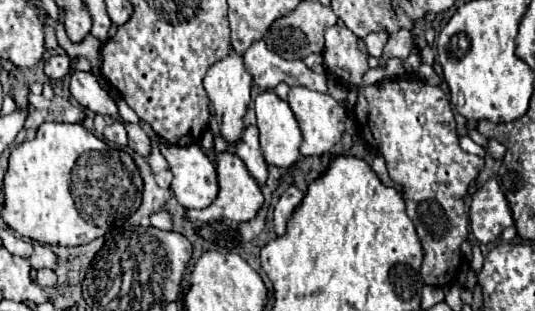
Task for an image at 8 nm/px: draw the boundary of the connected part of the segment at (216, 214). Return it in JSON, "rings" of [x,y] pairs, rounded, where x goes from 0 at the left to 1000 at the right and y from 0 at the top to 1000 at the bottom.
{"rings":[[[428,486],[409,492],[406,498],[406,563],[409,563],[409,627],[406,627],[406,640],[387,672],[376,672],[376,678],[353,672],[350,704],[357,704],[361,717],[368,717],[368,711],[379,711],[379,717],[417,711],[417,704],[428,704],[428,711],[439,711],[439,717],[458,717],[458,711],[477,704],[480,678],[492,666],[492,621],[488,621],[488,601],[480,595],[480,582],[458,543],[454,518]]]}

